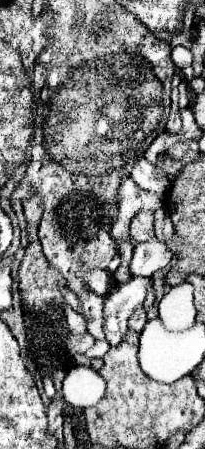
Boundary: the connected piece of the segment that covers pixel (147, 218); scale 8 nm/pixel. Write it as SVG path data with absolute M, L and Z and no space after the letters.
M142 210L134 216L132 224L130 224L130 238L134 242L144 242L146 238L154 236L154 216L148 210Z

